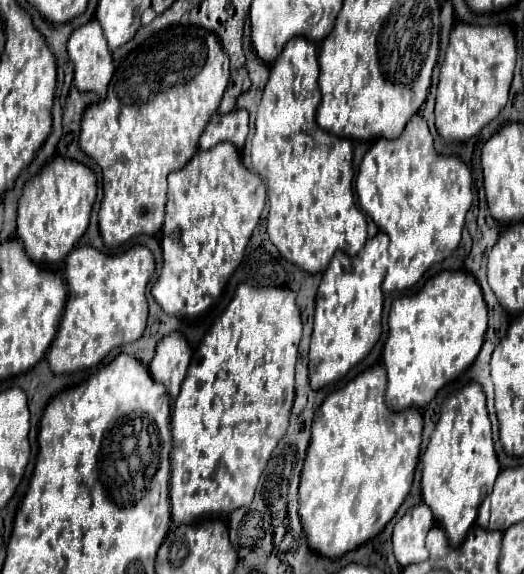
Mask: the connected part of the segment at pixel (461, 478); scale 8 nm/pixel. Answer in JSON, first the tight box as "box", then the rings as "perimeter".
{"box":[421,383,501,547],"perimeter":[[[471,383],[443,401],[439,423],[421,457],[421,465],[423,503],[433,511],[435,521],[445,527],[449,543],[457,547],[465,539],[467,531],[475,525],[477,509],[493,489],[501,469],[491,439],[491,421],[485,407],[485,393],[481,391],[479,383]]]}

